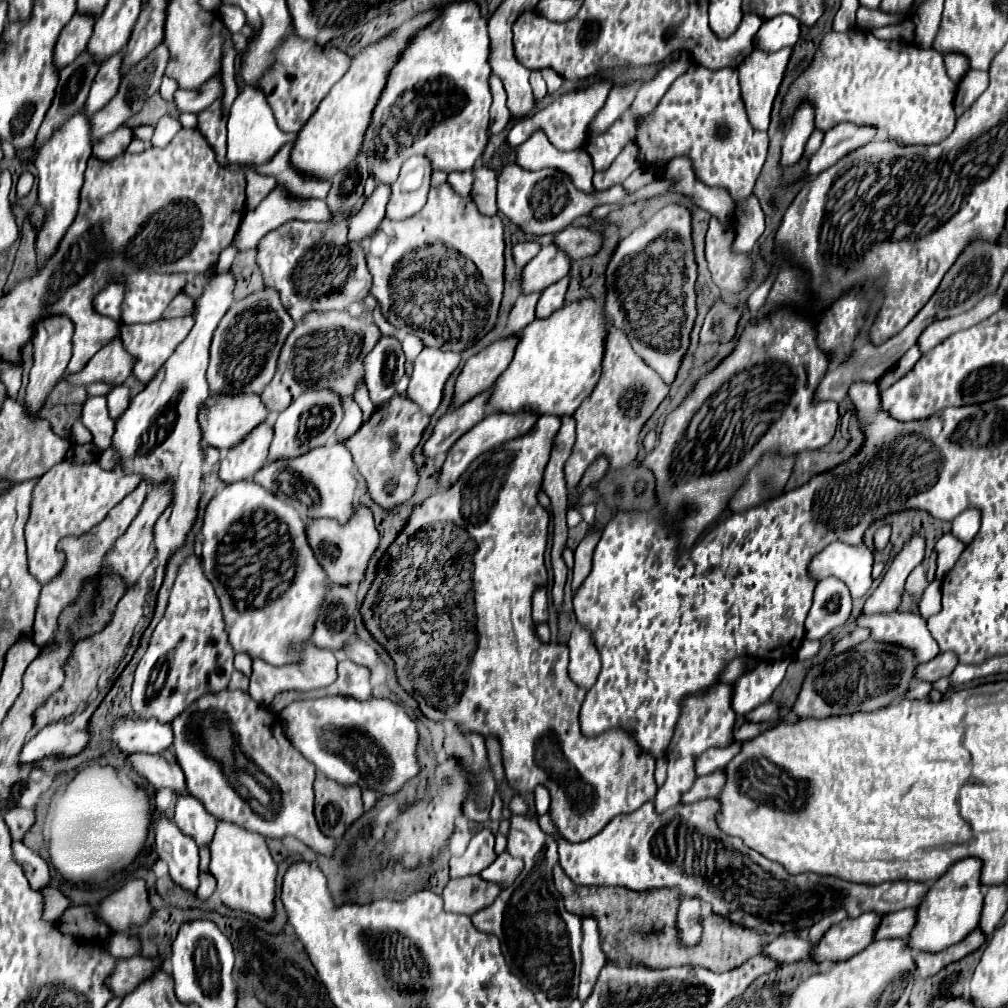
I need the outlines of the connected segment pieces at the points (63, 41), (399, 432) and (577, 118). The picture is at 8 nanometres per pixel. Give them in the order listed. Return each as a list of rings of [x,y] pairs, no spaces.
[[[76,12],[72,16],[72,20],[66,24],[66,28],[62,30],[58,44],[56,44],[56,64],[60,68],[68,66],[68,62],[74,62],[78,58],[78,54],[86,48],[90,36],[92,36],[94,22],[96,22],[96,18],[92,14]]]
[[[396,396],[384,410],[376,410],[372,418],[360,426],[360,430],[346,442],[358,472],[366,478],[372,500],[384,510],[394,512],[398,506],[408,502],[416,492],[418,466],[414,464],[412,452],[420,444],[430,416],[424,414],[406,396]]]
[[[598,82],[594,86],[588,86],[586,90],[578,90],[578,92],[570,92],[566,96],[562,96],[560,100],[552,102],[542,112],[534,114],[532,118],[524,118],[524,120],[516,122],[506,136],[510,148],[518,148],[522,142],[528,140],[528,136],[532,136],[538,130],[544,130],[544,134],[550,138],[550,144],[554,144],[558,150],[576,150],[576,148],[584,146],[586,134],[588,134],[588,124],[592,122],[596,112],[604,106],[608,92],[610,92],[610,82]]]

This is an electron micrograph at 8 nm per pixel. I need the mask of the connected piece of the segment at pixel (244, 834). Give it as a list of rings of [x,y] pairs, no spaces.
[[[218,822],[214,840],[210,844],[212,860],[210,860],[210,874],[216,878],[222,902],[230,910],[248,912],[262,920],[272,920],[276,916],[274,898],[276,898],[276,862],[272,860],[268,846],[262,836],[238,828],[230,822]]]

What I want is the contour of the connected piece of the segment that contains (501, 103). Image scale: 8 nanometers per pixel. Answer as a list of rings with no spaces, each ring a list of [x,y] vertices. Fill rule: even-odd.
[[[492,74],[490,76],[490,92],[492,92],[492,108],[490,108],[490,132],[500,134],[508,128],[512,116],[506,108],[506,92],[502,88],[502,80]]]

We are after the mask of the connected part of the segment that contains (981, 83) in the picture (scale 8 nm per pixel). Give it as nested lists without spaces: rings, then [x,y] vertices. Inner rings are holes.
[[[978,70],[966,72],[966,78],[960,80],[958,92],[956,92],[956,98],[954,98],[956,116],[966,112],[986,88],[988,88],[988,72],[978,72]]]

